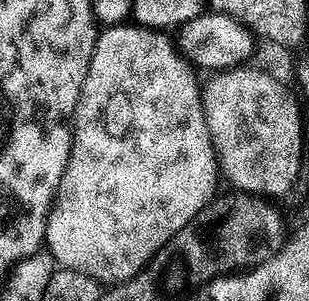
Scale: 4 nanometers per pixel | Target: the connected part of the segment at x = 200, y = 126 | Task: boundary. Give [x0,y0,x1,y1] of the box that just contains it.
[45,24,221,284]

